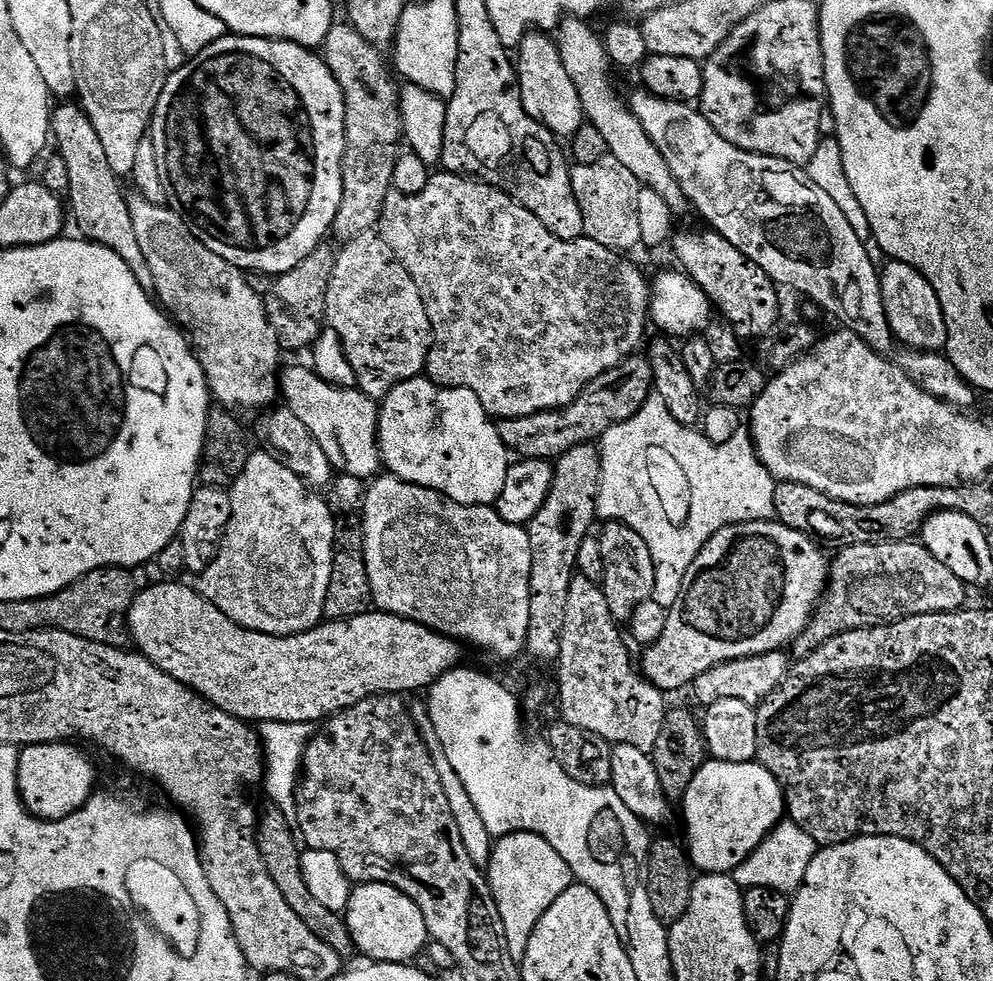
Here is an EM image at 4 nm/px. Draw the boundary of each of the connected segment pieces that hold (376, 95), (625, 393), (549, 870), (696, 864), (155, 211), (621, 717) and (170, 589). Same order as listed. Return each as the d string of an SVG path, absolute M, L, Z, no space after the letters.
M336 22L327 34L322 59L330 74L334 74L346 106L342 202L332 223L331 235L347 242L358 238L358 234L373 231L380 223L386 194L394 191L392 179L396 158L402 151L402 129L400 88L389 61L388 64L384 61L385 53L366 42L351 23L343 23Z
M633 354L618 366L606 370L606 374L594 378L594 382L586 385L582 394L578 394L578 398L565 408L513 420L500 420L496 429L508 451L517 451L522 460L555 462L562 454L566 454L566 450L599 441L600 437L606 434L606 430L610 430L610 426L634 418L634 414L642 410L653 392L652 367L647 355Z
M515 832L495 841L486 875L498 914L502 914L510 954L516 961L523 961L534 926L538 926L542 914L546 914L546 910L550 910L550 906L554 906L554 902L558 902L561 894L574 882L570 866L566 866L562 854L558 854L546 838L533 832Z
M705 759L684 791L684 824L688 827L687 851L693 869L701 873L735 873L736 868L776 829L786 816L785 789L759 762L722 762Z
M139 194L129 195L128 205L138 246L146 258L146 266L150 266L150 274L154 274L155 299L162 305L163 311L186 333L202 366L204 377L208 379L209 393L215 399L217 396L224 403L221 405L228 410L271 409L281 395L278 373L282 368L282 345L276 329L272 326L269 309L264 309L265 297L250 290L245 273L226 262L226 258L218 258L214 250L208 249L196 237L192 225L187 224L172 207L146 202L146 198Z
M579 574L570 582L570 602L566 602L566 627L562 630L560 667L560 713L570 725L590 730L615 746L638 746L651 753L666 711L665 693L655 688L634 663L620 637L618 622L606 606L600 584Z
M180 582L153 584L145 587L145 592L137 591L128 611L131 643L136 643L139 655L158 666L158 670L193 688L199 696L218 706L218 710L226 710L226 714L239 720L316 726L319 720L327 721L371 696L427 690L439 676L461 663L461 645L457 641L389 612L369 610L361 616L321 622L310 631L293 636L271 636L238 626L238 622L226 618L195 587L176 583Z

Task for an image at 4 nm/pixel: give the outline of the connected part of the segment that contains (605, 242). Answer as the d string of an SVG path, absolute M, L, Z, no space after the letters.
M609 154L602 162L594 162L590 166L576 164L572 168L572 193L578 198L578 206L582 210L584 236L598 242L598 246L606 246L621 254L631 253L631 248L641 247L642 229L638 223L638 194L641 182Z

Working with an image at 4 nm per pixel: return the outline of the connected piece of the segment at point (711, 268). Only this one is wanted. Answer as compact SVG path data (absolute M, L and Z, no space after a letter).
M703 230L704 232L680 232L677 231L670 241L670 248L676 251L676 260L684 275L696 283L706 294L706 298L712 303L713 309L720 312L732 323L732 328L744 340L760 340L768 336L776 328L780 320L780 296L778 285L772 281L770 274L758 266L758 262L750 262L738 246L731 244L722 234L715 230Z

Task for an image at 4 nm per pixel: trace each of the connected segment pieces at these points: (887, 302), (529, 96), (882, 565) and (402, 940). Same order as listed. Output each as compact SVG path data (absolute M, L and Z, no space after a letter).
M897 260L885 263L880 272L880 289L892 335L899 343L900 340L904 343L901 345L918 352L945 351L948 331L938 294L934 294L934 286L930 286L930 282L926 282L926 278L922 278L922 274L914 270L914 266L906 266Z
M539 30L529 31L518 46L520 60L515 61L516 75L520 81L520 97L522 106L530 118L534 118L546 130L550 130L557 138L570 138L586 123L582 98L578 98L578 90L574 82L570 82L570 74L566 74L566 66L562 66L562 54L558 50L555 39Z
M903 540L893 544L849 544L837 552L840 553L836 560L834 556L826 595L808 623L807 630L791 645L790 652L793 657L809 656L841 632L853 632L859 628L883 628L896 620L914 618L918 614L959 612L969 603L969 585L963 584L958 574L953 574L946 566L942 566L942 562L938 562L938 558L934 558L934 554L930 554L930 550L925 548L923 543Z
M361 884L353 887L346 919L352 941L356 943L356 952L372 962L403 964L415 961L430 940L422 910L418 910L416 903L393 884Z

